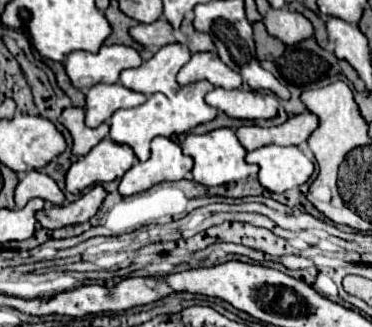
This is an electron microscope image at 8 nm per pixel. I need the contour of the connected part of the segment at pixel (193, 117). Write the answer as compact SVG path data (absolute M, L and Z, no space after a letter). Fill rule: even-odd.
M199 80L199 82L193 82L193 84L183 86L173 98L167 98L163 94L153 94L141 106L127 108L127 110L117 110L111 116L111 132L109 132L109 138L113 142L131 146L133 152L137 154L137 158L141 162L145 162L149 158L149 142L155 136L183 134L183 132L189 132L191 128L195 128L195 126L199 126L203 122L209 122L209 120L213 120L217 116L217 110L213 106L205 104L205 100L203 100L203 96L209 90L213 90L213 86L207 80Z

